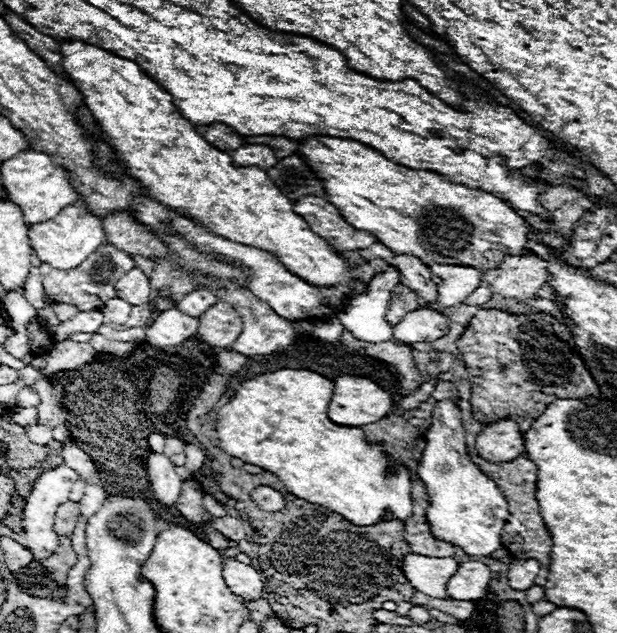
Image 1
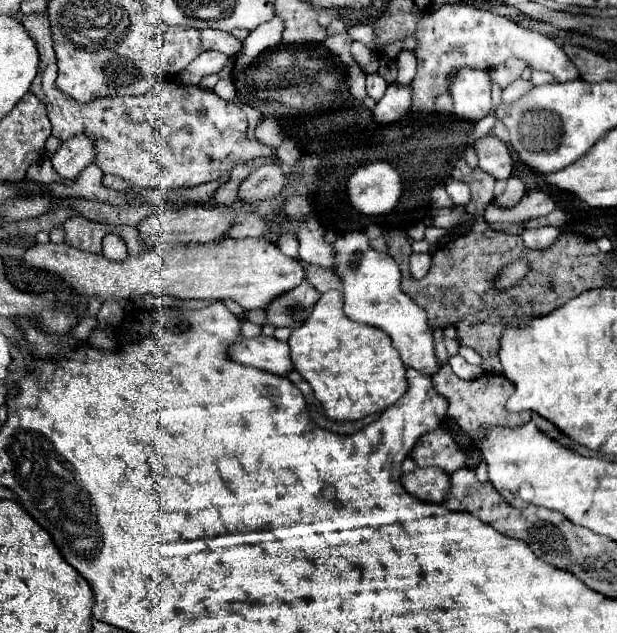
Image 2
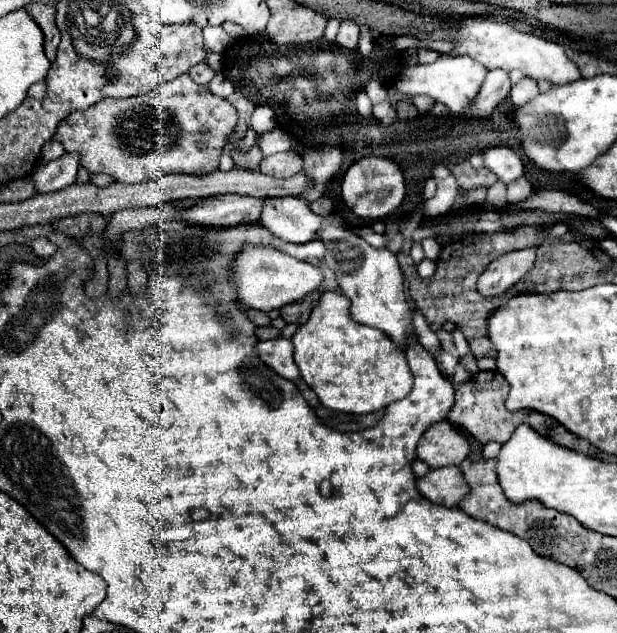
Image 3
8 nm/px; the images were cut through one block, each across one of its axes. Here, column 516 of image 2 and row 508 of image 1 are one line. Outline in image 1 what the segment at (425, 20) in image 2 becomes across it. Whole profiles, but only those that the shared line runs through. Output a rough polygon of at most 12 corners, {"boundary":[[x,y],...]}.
{"boundary":[[62,464],[34,482],[24,532],[34,560],[58,546],[54,514],[78,474]]}

